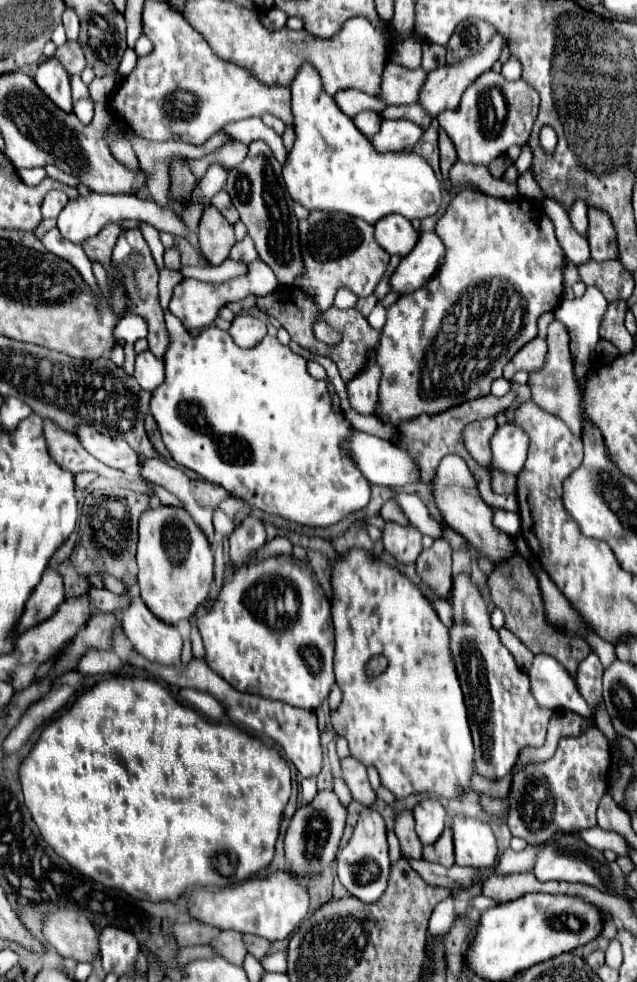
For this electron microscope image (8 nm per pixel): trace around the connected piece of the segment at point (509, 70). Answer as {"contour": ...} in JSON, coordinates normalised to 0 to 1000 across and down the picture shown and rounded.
{"contour":[[[801,58],[788,67],[788,76],[801,82],[815,82],[818,80],[818,64],[812,60]]]}

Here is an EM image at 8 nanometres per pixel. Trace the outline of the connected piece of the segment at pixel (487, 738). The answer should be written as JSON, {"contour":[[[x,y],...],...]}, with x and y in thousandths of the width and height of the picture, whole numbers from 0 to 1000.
{"contour":[[[717,586],[711,590],[705,612],[711,618],[705,659],[736,728],[746,759],[743,781],[749,789],[771,795],[786,795],[805,783],[815,763],[849,761],[856,757],[859,736],[868,724],[849,720],[837,712],[827,685],[812,679],[796,659],[783,653],[783,645],[771,638],[761,610],[736,586]]]}

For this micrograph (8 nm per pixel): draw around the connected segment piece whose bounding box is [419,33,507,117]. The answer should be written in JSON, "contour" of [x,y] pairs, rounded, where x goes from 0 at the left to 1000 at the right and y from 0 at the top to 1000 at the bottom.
{"contour":[[[780,34],[780,36],[774,36],[774,40],[765,44],[765,48],[761,48],[758,52],[749,52],[749,54],[743,54],[743,56],[733,56],[730,60],[724,60],[724,62],[717,62],[717,64],[711,64],[711,66],[699,66],[699,68],[689,68],[689,70],[677,72],[673,78],[670,78],[670,82],[667,82],[667,89],[661,91],[661,101],[658,101],[658,105],[661,105],[661,107],[673,113],[673,117],[680,117],[680,119],[689,117],[692,113],[714,111],[714,109],[721,107],[721,103],[724,103],[727,93],[730,93],[752,76],[771,72],[771,68],[777,66],[777,62],[786,58],[786,52],[790,52],[793,46],[796,46],[796,40],[793,40],[786,34]]]}

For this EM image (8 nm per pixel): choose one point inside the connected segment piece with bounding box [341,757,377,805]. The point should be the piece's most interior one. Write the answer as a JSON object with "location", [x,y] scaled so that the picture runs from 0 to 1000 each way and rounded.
{"location":[556,787]}

